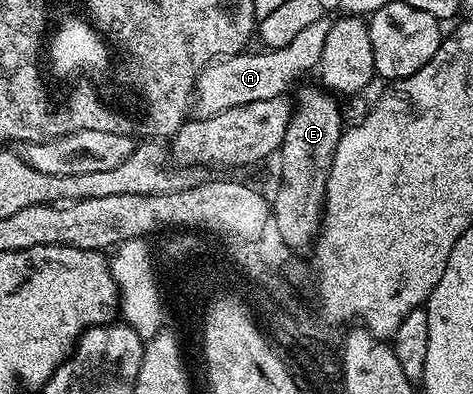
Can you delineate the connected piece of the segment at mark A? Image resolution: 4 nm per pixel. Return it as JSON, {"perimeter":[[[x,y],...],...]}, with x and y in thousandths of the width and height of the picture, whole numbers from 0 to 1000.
{"perimeter":[[[681,46],[628,86],[619,107],[600,122],[531,132],[516,127],[499,142],[467,142],[461,152],[444,152],[421,180],[412,213],[438,213],[438,299],[450,289],[467,289],[467,279],[493,279],[493,269],[518,269],[526,259],[560,259],[560,249],[586,249],[600,241],[607,221],[638,183],[672,175],[679,127],[687,117],[687,96],[696,86],[702,53]]]}

